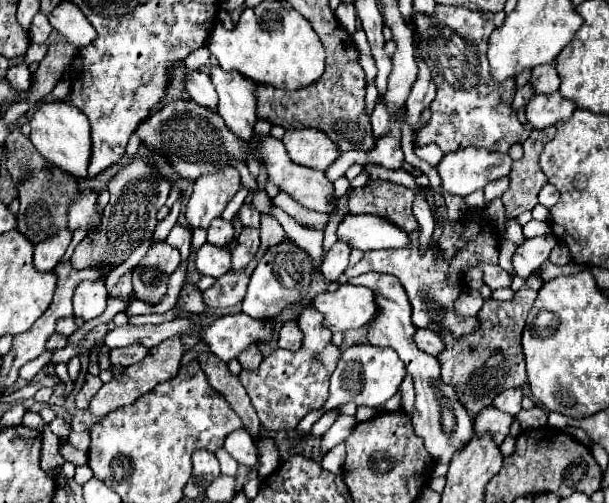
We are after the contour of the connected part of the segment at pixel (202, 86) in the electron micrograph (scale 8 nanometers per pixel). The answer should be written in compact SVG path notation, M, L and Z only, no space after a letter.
M186 70L184 76L184 88L202 106L208 106L210 110L216 110L216 90L210 82L210 76L200 70Z

